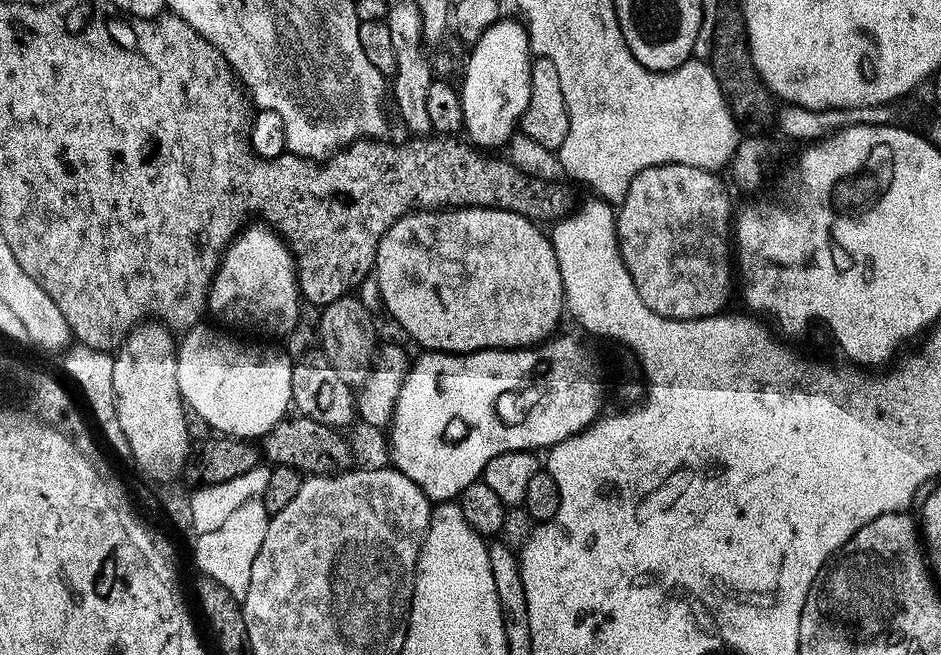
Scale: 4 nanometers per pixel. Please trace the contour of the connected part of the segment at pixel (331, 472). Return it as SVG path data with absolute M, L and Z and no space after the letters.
M299 414L289 415L277 422L259 441L258 447L263 459L269 460L269 465L281 464L308 476L334 476L353 467L349 437L343 431Z

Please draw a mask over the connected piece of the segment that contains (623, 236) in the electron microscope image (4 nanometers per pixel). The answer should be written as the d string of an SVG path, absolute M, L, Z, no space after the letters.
M659 164L653 168L642 170L632 179L626 190L624 200L615 209L616 240L620 248L621 258L624 259L626 270L637 287L638 294L650 310L662 314L671 320L703 320L706 316L715 316L723 313L728 304L728 295L732 292L732 280L734 284L734 248L730 243L730 237L734 232L734 207L724 184L719 180L715 171L707 168L695 168L685 164Z

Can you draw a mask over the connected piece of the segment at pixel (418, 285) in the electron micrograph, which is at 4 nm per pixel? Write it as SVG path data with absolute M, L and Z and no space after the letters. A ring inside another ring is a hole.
M454 208L451 210L417 210L415 212L407 213L402 218L398 218L398 222L394 222L394 226L390 226L390 230L386 230L386 234L381 238L380 245L376 251L376 267L374 275L377 284L380 287L380 302L383 311L388 311L390 315L396 319L396 324L409 336L412 340L417 340L421 344L421 349L431 350L433 352L454 352L463 354L465 352L480 352L483 348L530 348L534 344L542 344L549 339L557 331L556 328L560 324L560 319L566 316L564 290L562 282L562 273L559 270L558 258L555 257L554 246L551 239L547 235L544 236L539 232L537 225L529 220L526 216L519 216L516 212L507 212L501 208Z

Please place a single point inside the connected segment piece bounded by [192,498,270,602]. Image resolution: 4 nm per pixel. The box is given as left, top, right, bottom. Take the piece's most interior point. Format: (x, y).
(225, 555)

